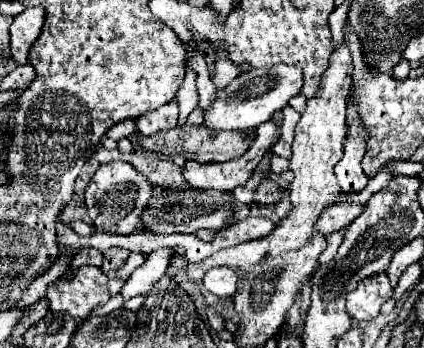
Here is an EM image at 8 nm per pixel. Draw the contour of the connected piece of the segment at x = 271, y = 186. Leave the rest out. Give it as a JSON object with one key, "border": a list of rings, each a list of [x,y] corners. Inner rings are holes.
{"border":[[[263,179],[257,193],[255,193],[255,203],[259,205],[273,205],[275,201],[281,199],[281,187],[269,179]]]}

